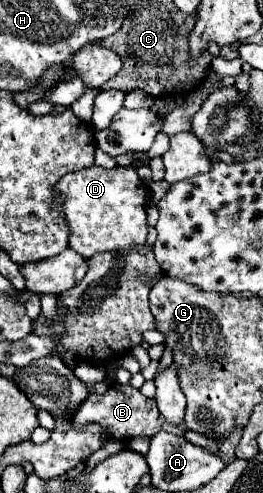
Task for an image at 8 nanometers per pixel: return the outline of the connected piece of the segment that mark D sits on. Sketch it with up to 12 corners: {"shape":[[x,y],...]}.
{"shape":[[88,167],[54,185],[84,259],[146,241],[136,169]]}

